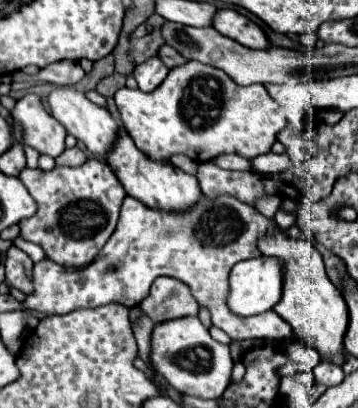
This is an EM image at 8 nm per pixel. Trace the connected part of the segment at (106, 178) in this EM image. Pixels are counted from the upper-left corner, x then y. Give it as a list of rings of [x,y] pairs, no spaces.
[[[88,159],[80,167],[54,167],[52,171],[40,171],[40,169],[26,167],[18,179],[24,183],[24,187],[30,191],[30,195],[38,203],[36,215],[20,223],[22,237],[26,241],[38,243],[44,249],[46,257],[52,261],[74,265],[74,267],[88,265],[96,257],[96,253],[102,249],[102,245],[110,239],[110,235],[114,233],[118,215],[120,215],[120,205],[126,197],[126,191],[122,183],[116,179],[116,175],[112,173],[112,169],[100,159]]]

